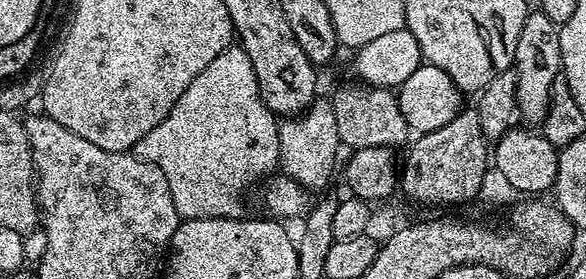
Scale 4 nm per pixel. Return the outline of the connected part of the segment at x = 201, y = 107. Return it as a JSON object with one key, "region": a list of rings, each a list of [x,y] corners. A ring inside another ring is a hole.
{"region":[[[241,46],[225,49],[193,82],[189,90],[177,98],[177,106],[137,146],[137,154],[142,160],[153,162],[165,174],[169,182],[169,194],[173,194],[173,206],[183,220],[201,218],[229,218],[238,220],[244,215],[243,195],[247,188],[260,183],[280,167],[278,152],[278,130],[280,121],[275,113],[265,106],[257,86],[257,74],[253,74],[253,62]]]}

